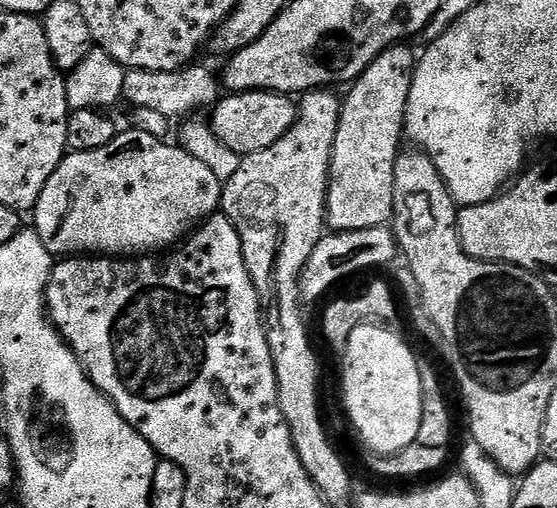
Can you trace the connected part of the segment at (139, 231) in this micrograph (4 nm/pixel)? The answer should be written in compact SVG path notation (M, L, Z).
M121 131L114 138L114 142L110 142L110 146L102 146L102 150L68 152L64 161L54 170L54 174L50 174L34 209L34 215L36 215L34 231L38 234L38 238L42 238L48 253L54 258L71 258L85 254L103 254L113 258L139 258L145 254L160 254L179 245L193 229L203 224L221 207L222 182L218 178L214 178L212 171L204 163L198 162L198 158L194 158L194 154L186 154L184 148L175 143L172 144L159 140L152 132Z

